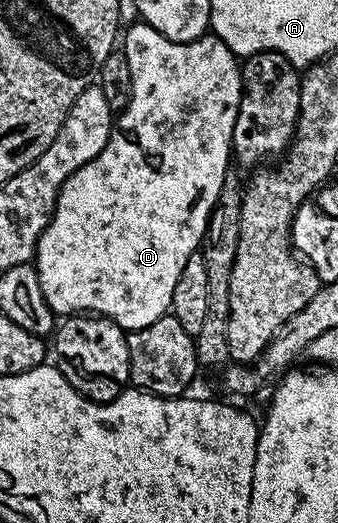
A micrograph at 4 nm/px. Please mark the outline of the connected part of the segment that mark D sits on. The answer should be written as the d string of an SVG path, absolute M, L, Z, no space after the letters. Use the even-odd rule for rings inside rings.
M134 23L126 26L121 37L121 51L129 59L129 72L133 74L131 98L127 106L114 118L109 135L109 143L97 155L97 159L89 159L85 167L77 167L69 179L61 187L57 195L55 213L51 222L39 236L35 248L33 264L37 271L37 279L41 279L41 295L45 295L45 303L56 315L102 315L117 323L125 331L149 327L149 323L157 323L157 319L168 316L173 287L177 287L177 279L181 279L181 271L185 263L203 244L205 227L209 215L213 211L213 203L217 203L217 195L223 186L225 175L229 172L227 160L232 160L231 136L237 119L237 111L241 103L243 90L243 74L240 58L236 57L220 37L204 35L195 41L171 41L161 35L151 25Z

